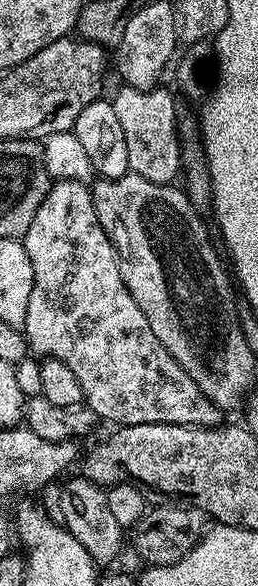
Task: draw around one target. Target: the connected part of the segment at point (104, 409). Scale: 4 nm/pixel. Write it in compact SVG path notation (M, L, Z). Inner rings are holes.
M54 180L44 202L40 202L40 210L36 210L36 218L32 218L32 226L28 226L25 236L21 237L21 242L28 254L28 262L32 262L32 274L34 275L32 294L28 298L28 314L24 314L24 326L22 327L29 351L38 358L64 362L64 366L68 366L68 370L72 370L72 374L76 374L76 379L80 382L82 399L86 407L93 410L103 421L111 420L111 425L114 426L123 424L179 424L193 428L216 428L223 423L223 409L216 407L203 394L200 386L196 386L196 382L192 382L192 378L188 378L188 374L180 366L180 362L176 362L176 358L172 358L172 354L168 354L168 350L164 350L164 346L160 346L160 338L156 338L156 334L152 334L152 326L148 326L148 318L144 318L144 310L140 310L140 306L136 306L128 286L124 286L124 278L118 269L114 244L96 218L91 189L83 181Z

